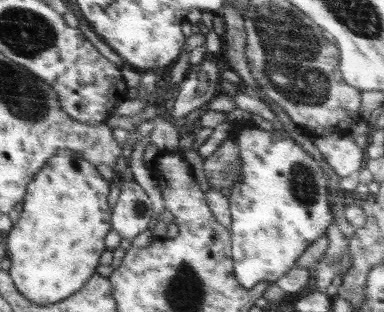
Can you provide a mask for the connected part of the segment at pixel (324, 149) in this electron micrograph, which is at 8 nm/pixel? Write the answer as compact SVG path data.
M332 133L315 137L313 144L340 178L356 175L364 167L365 151L356 145L350 135Z

